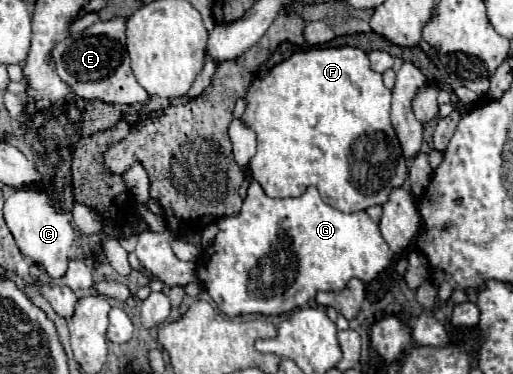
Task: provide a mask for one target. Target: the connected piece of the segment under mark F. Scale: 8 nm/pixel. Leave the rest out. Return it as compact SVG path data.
M311 47L307 51L299 51L299 53L291 55L287 61L275 65L265 77L253 79L247 93L245 93L245 101L247 101L247 107L243 113L243 123L247 127L251 127L257 135L257 153L251 159L249 169L251 169L251 175L263 187L265 195L269 195L269 197L299 197L309 187L315 187L327 205L331 205L333 209L339 209L343 213L353 213L353 211L363 211L371 205L383 205L389 199L391 189L403 185L403 181L407 177L407 165L405 165L405 157L401 153L401 145L399 145L395 131L391 127L391 121L389 121L391 91L385 89L381 75L371 71L369 61L367 61L367 53L363 53L361 49L355 49L355 47L327 47L327 49Z

